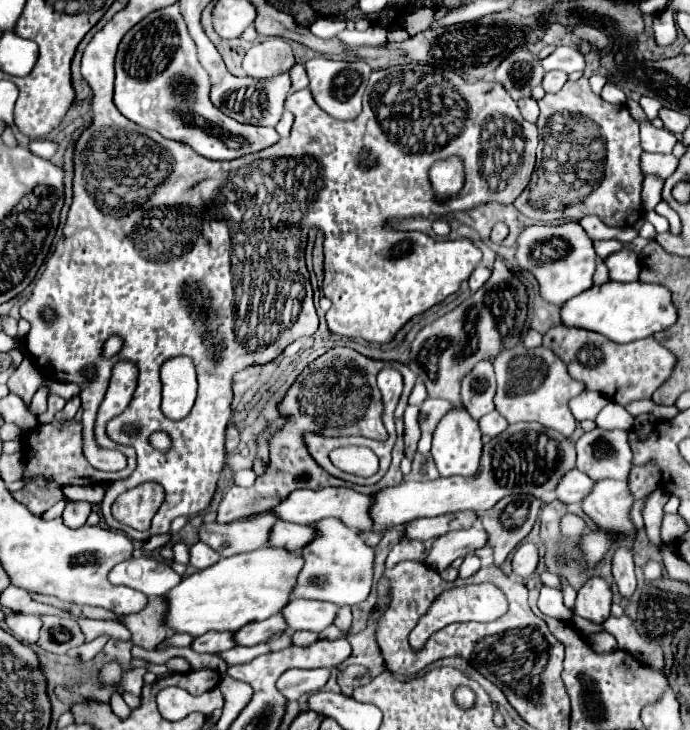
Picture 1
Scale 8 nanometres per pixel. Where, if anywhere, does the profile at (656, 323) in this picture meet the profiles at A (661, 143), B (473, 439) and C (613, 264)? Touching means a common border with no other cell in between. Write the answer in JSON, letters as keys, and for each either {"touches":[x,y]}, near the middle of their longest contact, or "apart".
{"A":"apart","B":"apart","C":{"touches":[624,281]}}

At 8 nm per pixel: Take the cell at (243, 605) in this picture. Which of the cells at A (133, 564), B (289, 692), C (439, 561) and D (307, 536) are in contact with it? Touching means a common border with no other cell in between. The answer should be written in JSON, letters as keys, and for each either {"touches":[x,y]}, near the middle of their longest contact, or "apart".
{"A":{"touches":[174,587]},"B":"apart","C":"apart","D":{"touches":[283,547]}}

